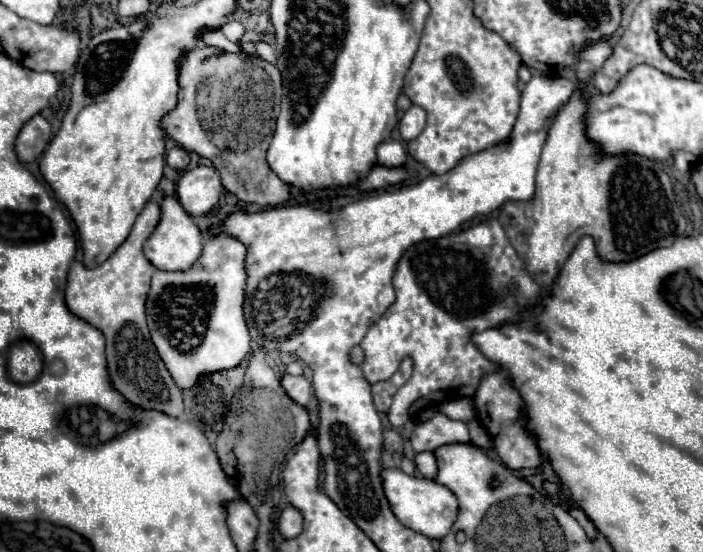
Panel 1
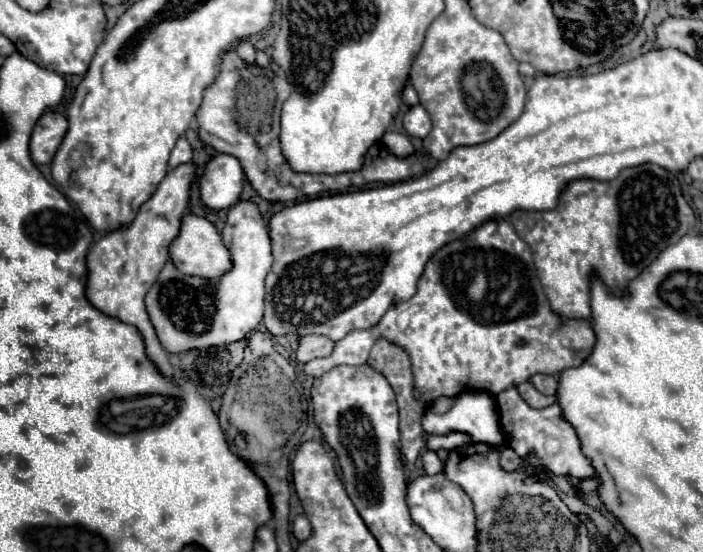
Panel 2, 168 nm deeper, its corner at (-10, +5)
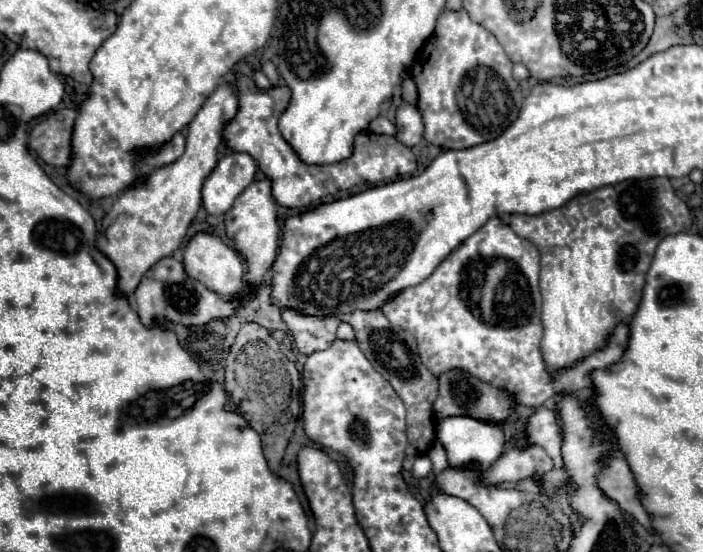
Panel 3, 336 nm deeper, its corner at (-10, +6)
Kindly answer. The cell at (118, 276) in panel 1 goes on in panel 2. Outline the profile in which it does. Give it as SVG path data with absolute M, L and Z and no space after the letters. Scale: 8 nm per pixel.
M192 163L180 165L160 181L156 193L140 207L134 223L128 229L118 229L114 233L104 235L94 247L88 251L86 267L88 267L88 281L86 281L86 297L88 301L108 317L116 317L122 323L134 325L144 343L146 355L156 365L156 369L170 381L176 381L174 369L170 365L168 353L162 349L156 331L148 319L148 311L144 307L144 295L150 291L152 283L158 279L160 269L168 259L168 245L178 235L180 219L188 205L188 187L194 177Z

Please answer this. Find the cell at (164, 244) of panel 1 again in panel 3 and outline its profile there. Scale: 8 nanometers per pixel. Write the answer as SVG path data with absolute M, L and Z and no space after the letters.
M198 232L188 242L188 246L184 248L184 268L190 278L196 278L204 286L208 286L208 290L212 290L220 296L226 296L226 298L240 294L246 286L246 282L244 282L246 266L242 262L242 258L232 248L228 248L220 238L216 238L212 234Z

